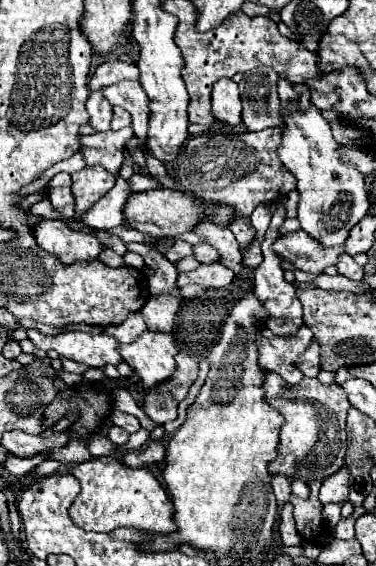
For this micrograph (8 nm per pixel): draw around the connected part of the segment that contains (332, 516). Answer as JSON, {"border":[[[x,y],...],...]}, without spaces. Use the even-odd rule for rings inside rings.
{"border":[[[329,503],[324,506],[322,516],[325,522],[327,522],[327,526],[329,526],[329,528],[333,529],[341,520],[342,506],[343,503]]]}

